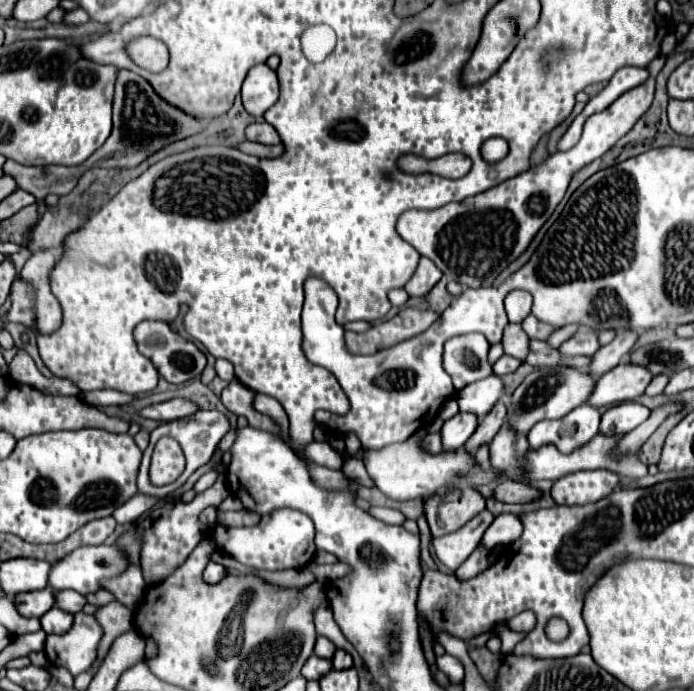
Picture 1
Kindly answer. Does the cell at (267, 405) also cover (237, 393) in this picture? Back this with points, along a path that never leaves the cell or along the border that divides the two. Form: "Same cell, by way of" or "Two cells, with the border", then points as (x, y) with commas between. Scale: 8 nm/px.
Two cells, with the border (256, 393), (253, 402), (255, 410), (272, 418), (280, 428), (280, 435)

